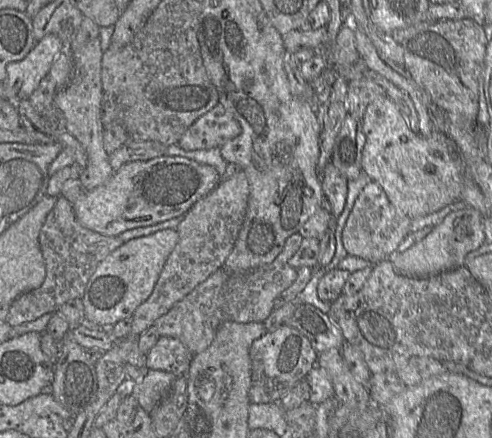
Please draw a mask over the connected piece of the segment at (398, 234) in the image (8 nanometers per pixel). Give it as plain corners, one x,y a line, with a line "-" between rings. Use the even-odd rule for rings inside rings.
374,181
367,183
359,196
357,197
354,206
349,214
342,232
342,242
349,255
357,256
369,261
372,265
388,259
410,233
410,225
412,219
400,211
389,201
382,187

